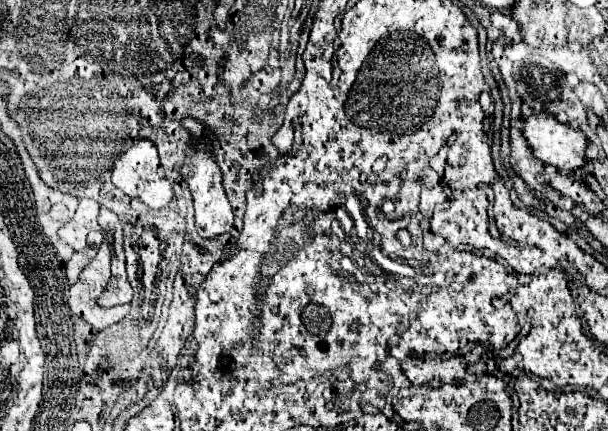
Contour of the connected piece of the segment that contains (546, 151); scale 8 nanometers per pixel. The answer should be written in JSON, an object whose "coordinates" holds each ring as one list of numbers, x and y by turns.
{"coordinates":[[540,112,540,114,534,114,534,116,526,118,522,134,524,134,532,154,538,160,542,160,544,164,554,166,558,172,572,172,572,170,580,168,586,162,586,156,584,156,586,146,588,146,586,136,580,130,576,130,568,124,560,124,552,114]]}

